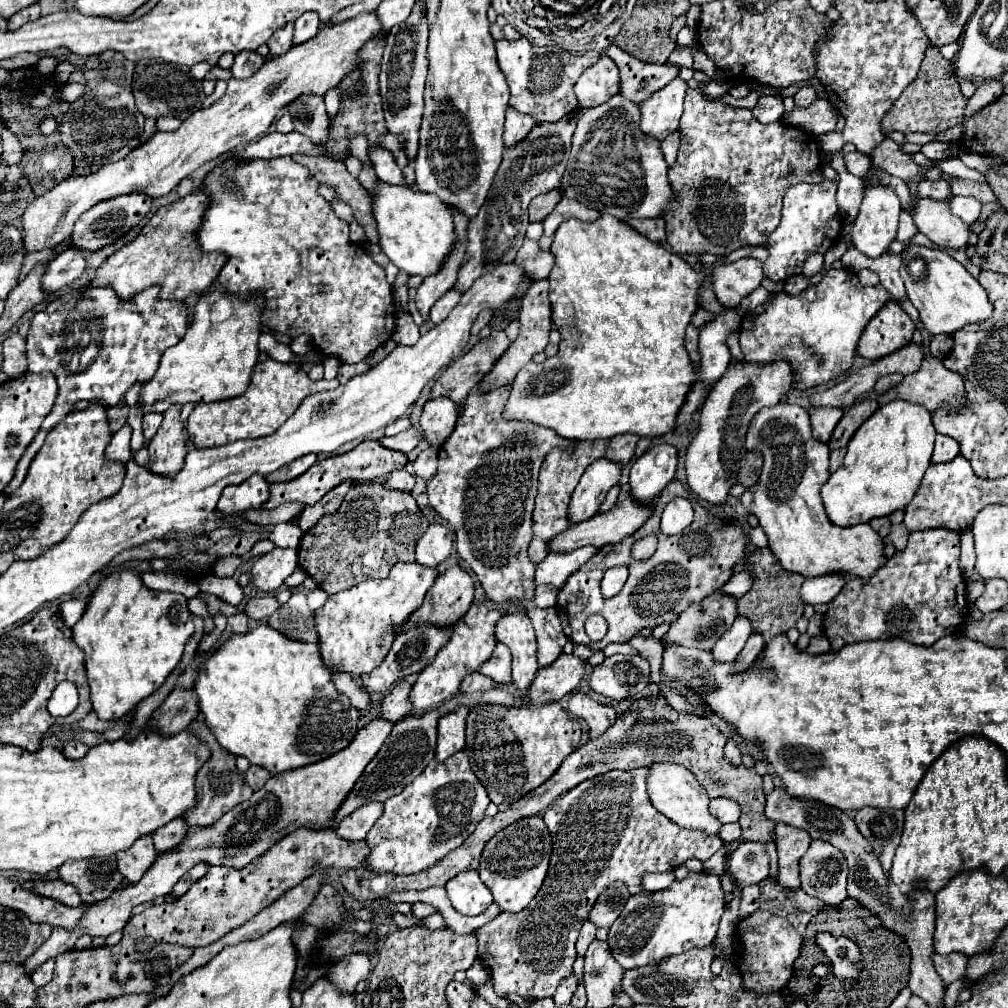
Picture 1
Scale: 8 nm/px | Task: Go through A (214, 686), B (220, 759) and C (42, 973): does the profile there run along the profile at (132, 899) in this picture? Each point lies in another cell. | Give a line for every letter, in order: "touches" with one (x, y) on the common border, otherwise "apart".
A: touches (320, 760)
B: touches (224, 814)
C: touches (42, 964)

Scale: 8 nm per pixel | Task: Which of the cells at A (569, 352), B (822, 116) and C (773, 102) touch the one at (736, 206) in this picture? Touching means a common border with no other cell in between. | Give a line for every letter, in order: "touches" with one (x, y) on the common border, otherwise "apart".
A: touches (675, 252)
B: touches (799, 128)
C: touches (761, 121)

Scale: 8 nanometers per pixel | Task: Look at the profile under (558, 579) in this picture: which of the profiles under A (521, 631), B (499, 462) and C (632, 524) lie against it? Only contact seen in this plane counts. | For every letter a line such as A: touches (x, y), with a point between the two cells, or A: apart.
A: apart
B: touches (534, 575)
C: touches (575, 549)

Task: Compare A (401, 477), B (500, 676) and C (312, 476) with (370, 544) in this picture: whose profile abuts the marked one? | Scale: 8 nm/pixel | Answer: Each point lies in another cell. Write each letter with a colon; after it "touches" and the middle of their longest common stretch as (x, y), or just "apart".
A: touches (394, 489)
B: apart
C: touches (366, 482)

